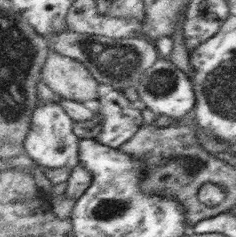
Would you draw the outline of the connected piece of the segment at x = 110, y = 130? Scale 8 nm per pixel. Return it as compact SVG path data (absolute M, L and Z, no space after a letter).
M121 91L105 94L96 102L103 122L101 132L94 139L110 148L119 149L143 126L141 109L135 107Z

